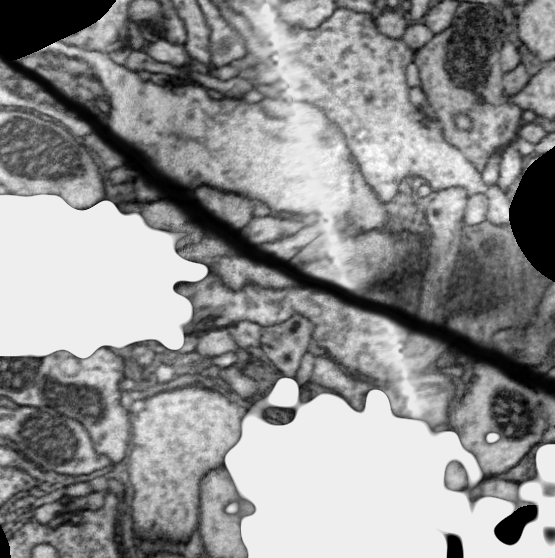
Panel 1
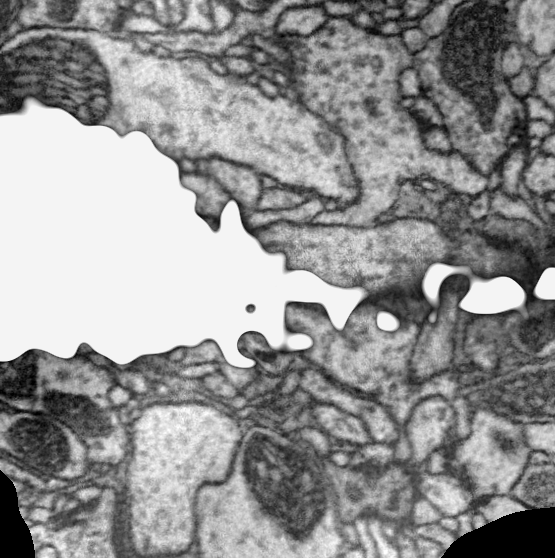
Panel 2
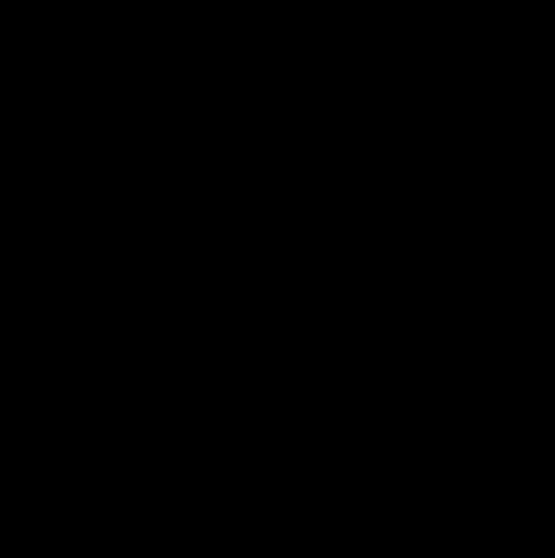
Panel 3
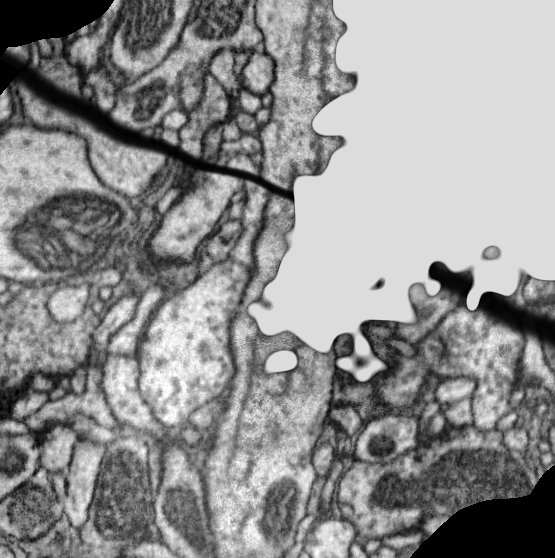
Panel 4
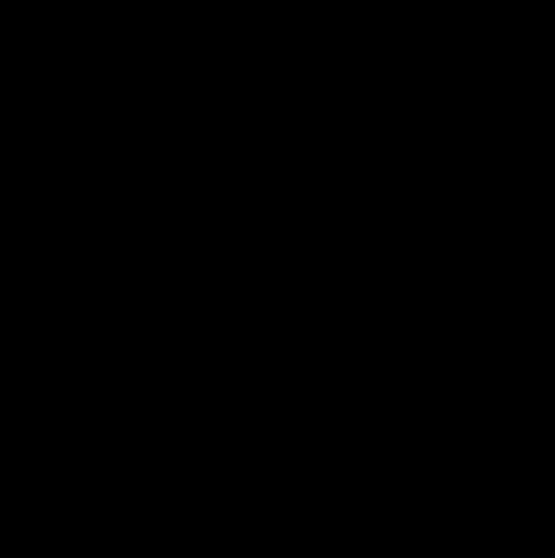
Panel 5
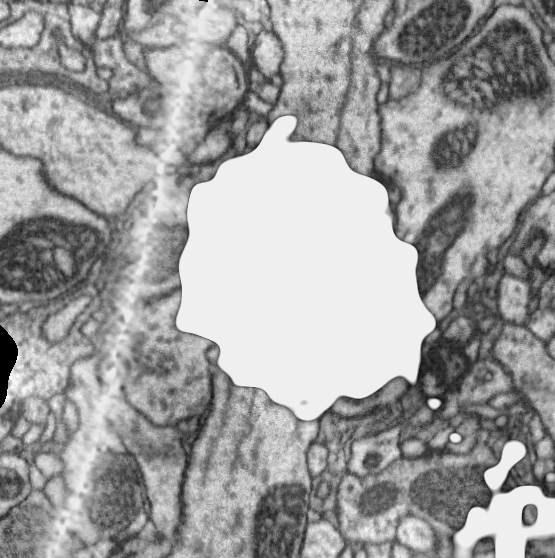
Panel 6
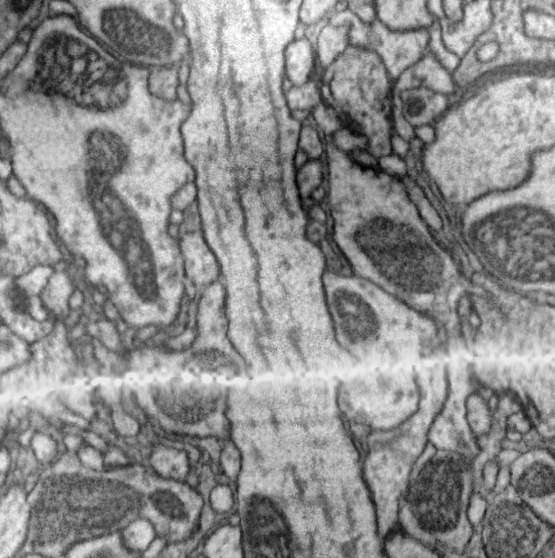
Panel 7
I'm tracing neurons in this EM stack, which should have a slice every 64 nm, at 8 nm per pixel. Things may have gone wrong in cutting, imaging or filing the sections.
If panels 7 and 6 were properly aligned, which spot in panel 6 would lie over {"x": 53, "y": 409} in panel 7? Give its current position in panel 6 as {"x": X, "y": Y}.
{"x": 492, "y": 404}

